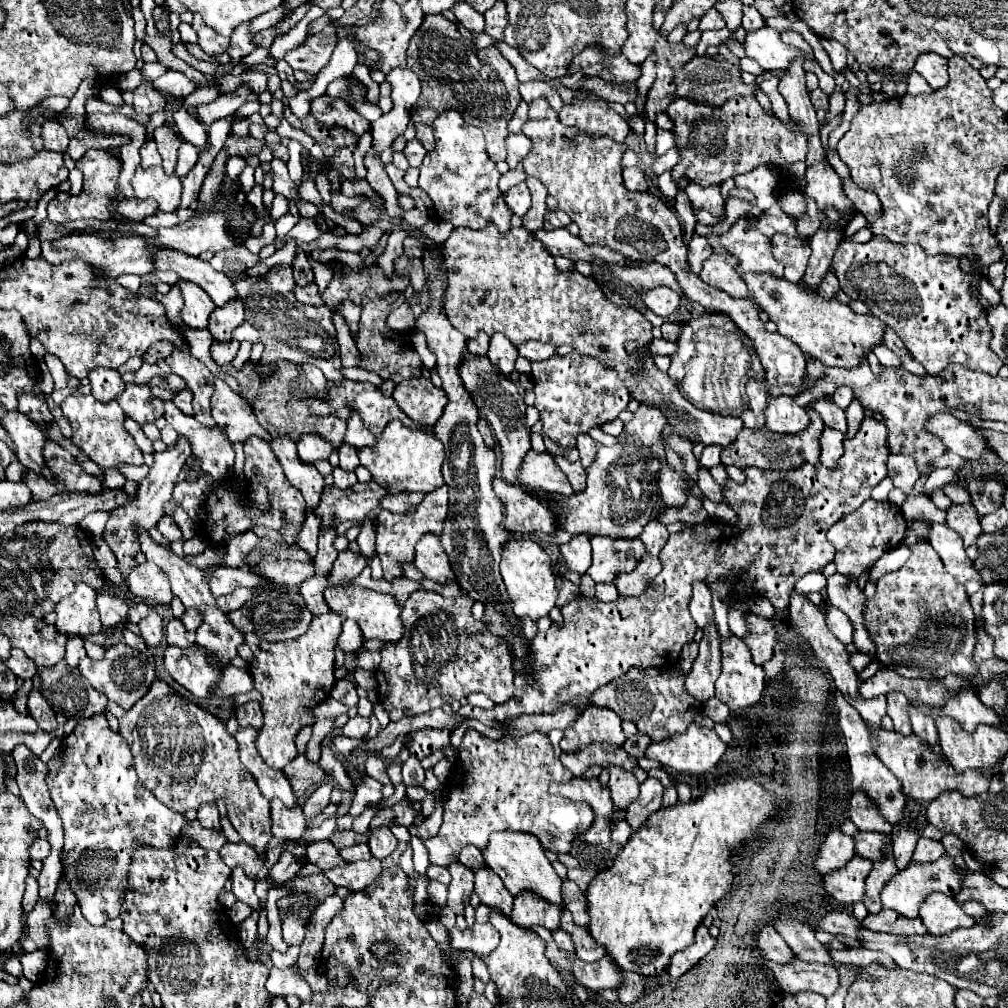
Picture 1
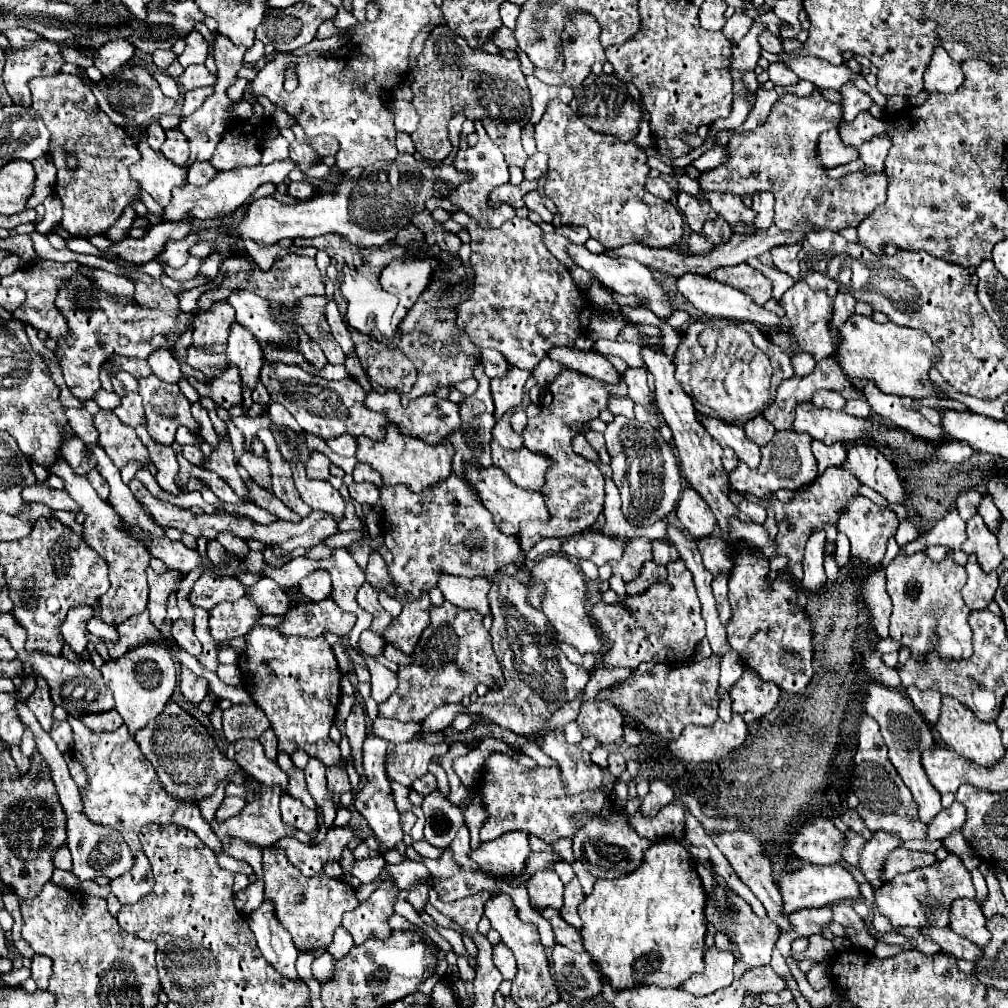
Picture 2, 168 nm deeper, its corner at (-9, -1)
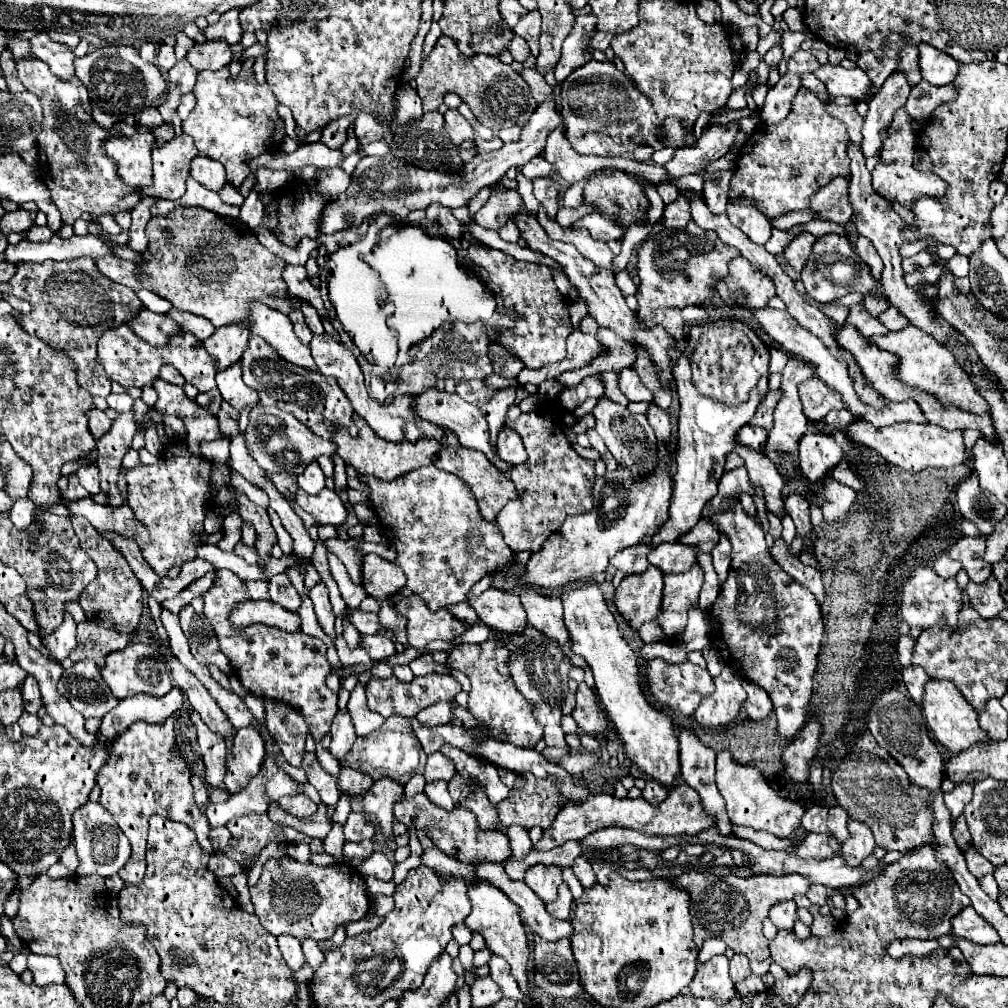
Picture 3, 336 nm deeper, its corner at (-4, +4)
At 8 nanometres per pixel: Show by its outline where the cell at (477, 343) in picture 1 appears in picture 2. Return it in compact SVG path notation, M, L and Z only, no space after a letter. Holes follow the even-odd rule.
M484 349L482 351L482 365L484 365L484 373L490 377L490 379L496 379L496 377L504 377L504 373L508 373L508 363L504 361L504 357L498 353L498 351L492 351L492 349Z

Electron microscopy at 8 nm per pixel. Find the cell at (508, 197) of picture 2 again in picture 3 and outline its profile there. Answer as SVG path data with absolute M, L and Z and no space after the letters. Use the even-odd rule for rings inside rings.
M503 188L489 196L487 204L475 214L475 222L483 228L497 230L503 222L507 222L509 214L517 214L523 208L523 198L515 188Z

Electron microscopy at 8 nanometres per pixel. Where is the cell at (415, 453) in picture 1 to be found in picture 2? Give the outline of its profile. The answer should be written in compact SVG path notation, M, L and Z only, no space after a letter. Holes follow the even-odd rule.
M388 425L386 429L386 437L382 441L372 441L368 437L358 437L358 449L356 449L356 459L360 463L370 465L374 471L378 471L384 479L386 485L406 485L410 491L420 493L422 489L436 485L438 481L446 479L452 471L452 455L454 449L452 445L440 443L440 445L428 445L422 439L414 439L414 437L406 437L398 433L396 425Z

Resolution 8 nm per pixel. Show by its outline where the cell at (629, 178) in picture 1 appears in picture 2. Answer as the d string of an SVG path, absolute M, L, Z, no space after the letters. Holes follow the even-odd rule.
M648 179L646 181L646 189L652 193L652 195L658 195L658 197L662 197L664 201L670 201L672 199L672 195L674 195L674 191L668 187L668 183L664 181L664 179Z

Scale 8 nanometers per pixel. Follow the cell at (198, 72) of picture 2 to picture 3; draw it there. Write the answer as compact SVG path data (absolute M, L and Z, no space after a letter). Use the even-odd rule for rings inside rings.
M207 42L207 44L197 44L189 54L187 54L189 64L195 70L223 70L231 62L231 48L229 44L223 42Z

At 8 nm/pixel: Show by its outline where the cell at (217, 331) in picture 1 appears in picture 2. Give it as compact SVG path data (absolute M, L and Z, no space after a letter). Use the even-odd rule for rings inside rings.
M240 323L232 325L230 329L226 355L240 369L242 387L248 387L250 391L254 391L260 377L264 355L256 337L252 337L252 333L248 333L248 329L244 329Z

